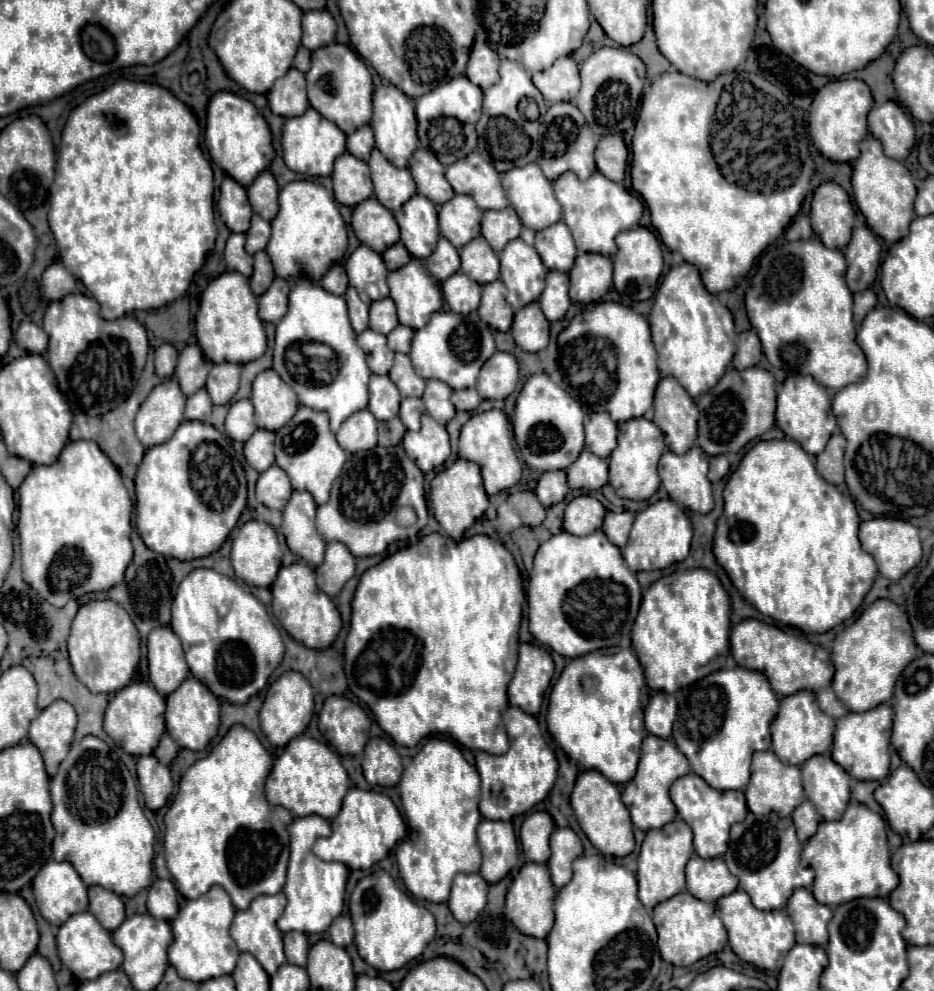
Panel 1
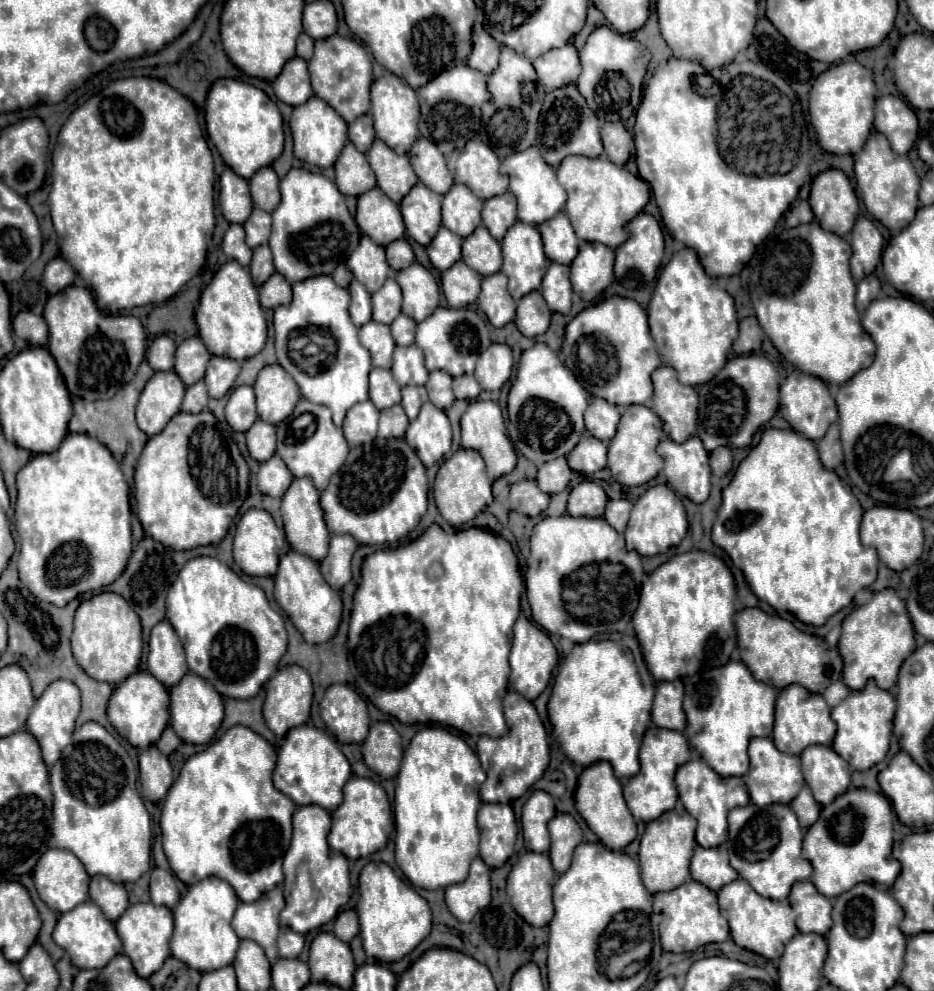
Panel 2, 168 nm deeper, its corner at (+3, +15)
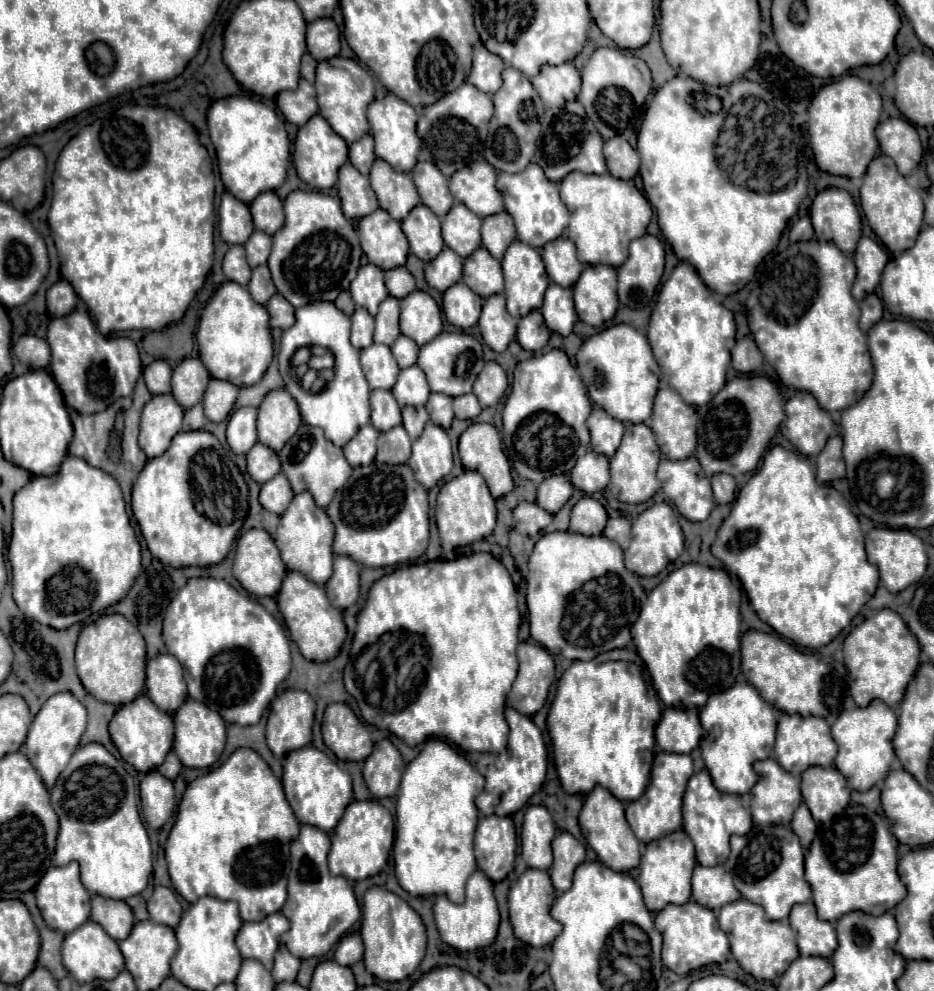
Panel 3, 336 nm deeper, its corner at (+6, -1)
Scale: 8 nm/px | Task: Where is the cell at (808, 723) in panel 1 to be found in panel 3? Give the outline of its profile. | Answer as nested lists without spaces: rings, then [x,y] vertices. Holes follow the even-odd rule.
[[[782,714],[778,720],[778,736],[774,746],[774,758],[776,762],[790,774],[800,776],[810,766],[822,766],[830,768],[836,758],[836,742],[830,736],[830,726],[824,718],[818,716],[800,716],[800,714]]]

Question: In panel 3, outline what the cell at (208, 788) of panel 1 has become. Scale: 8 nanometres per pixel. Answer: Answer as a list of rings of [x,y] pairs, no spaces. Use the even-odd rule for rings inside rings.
[[[238,748],[220,768],[198,776],[192,784],[188,784],[182,796],[176,824],[166,842],[166,862],[172,886],[188,902],[196,902],[202,896],[234,900],[240,904],[242,920],[264,920],[266,916],[280,912],[286,902],[290,842],[296,840],[298,834],[300,822],[284,796],[282,782],[254,750]]]

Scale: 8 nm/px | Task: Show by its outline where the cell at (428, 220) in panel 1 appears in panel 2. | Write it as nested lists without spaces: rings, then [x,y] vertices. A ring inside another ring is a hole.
[[[415,184],[401,200],[401,214],[407,236],[417,244],[427,246],[441,226],[441,194],[431,192],[425,184]]]

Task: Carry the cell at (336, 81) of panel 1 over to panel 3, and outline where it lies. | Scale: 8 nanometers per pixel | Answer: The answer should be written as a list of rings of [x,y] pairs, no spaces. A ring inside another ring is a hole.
[[[332,58],[324,60],[316,68],[316,94],[320,104],[320,114],[332,124],[334,132],[338,132],[348,144],[356,142],[360,136],[370,132],[370,124],[366,120],[366,108],[374,100],[374,78],[368,70],[360,68],[354,60]]]

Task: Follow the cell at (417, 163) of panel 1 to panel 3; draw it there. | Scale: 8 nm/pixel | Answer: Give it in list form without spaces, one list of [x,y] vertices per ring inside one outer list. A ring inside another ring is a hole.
[[[418,162],[412,170],[412,176],[422,204],[432,208],[432,212],[436,212],[440,218],[446,216],[454,204],[454,198],[448,190],[448,178],[432,162]]]

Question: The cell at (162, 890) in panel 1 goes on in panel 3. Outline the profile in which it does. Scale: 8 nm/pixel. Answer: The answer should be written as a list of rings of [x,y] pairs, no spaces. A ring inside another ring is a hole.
[[[156,886],[152,898],[148,900],[148,912],[150,912],[152,922],[176,928],[182,916],[182,906],[170,888]]]

